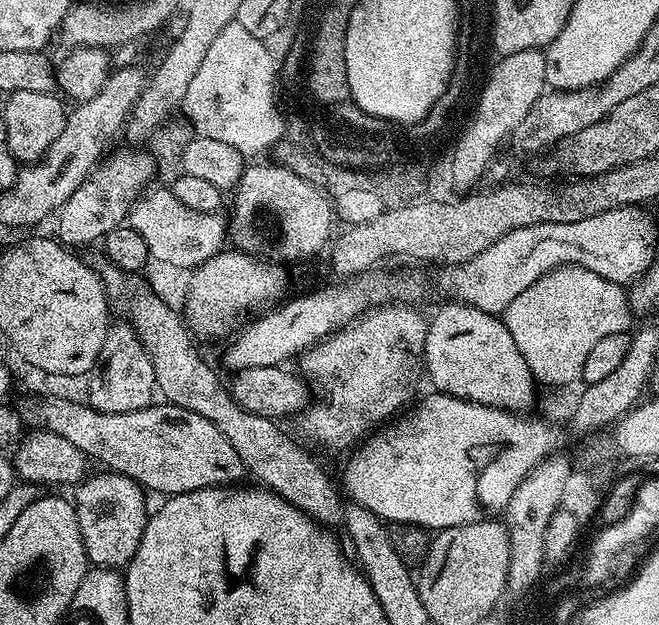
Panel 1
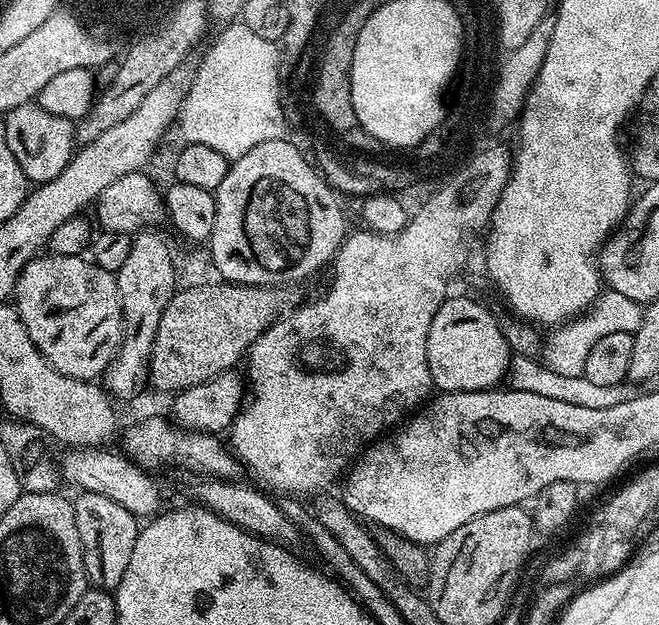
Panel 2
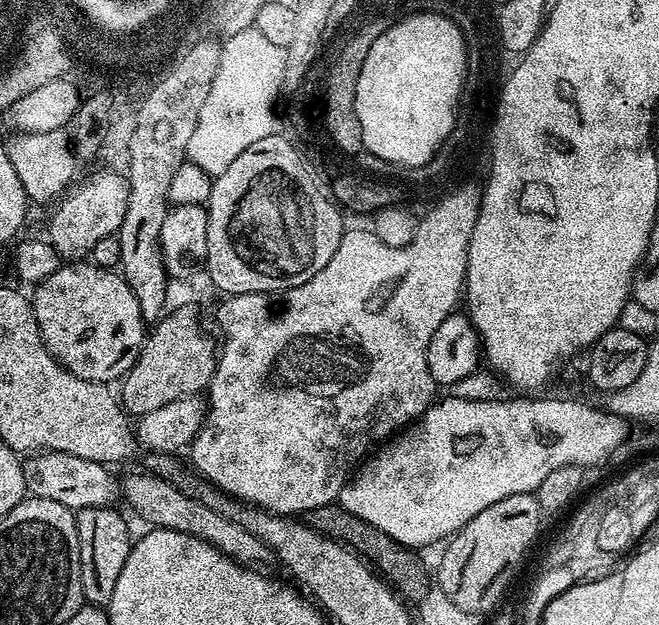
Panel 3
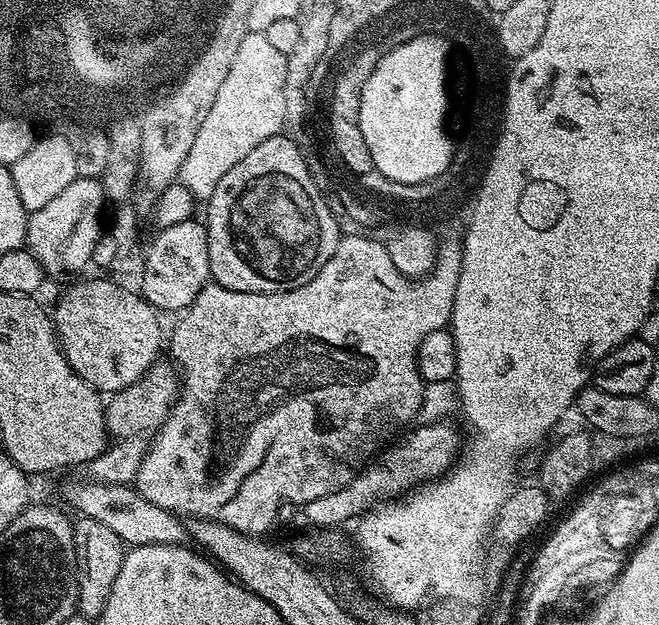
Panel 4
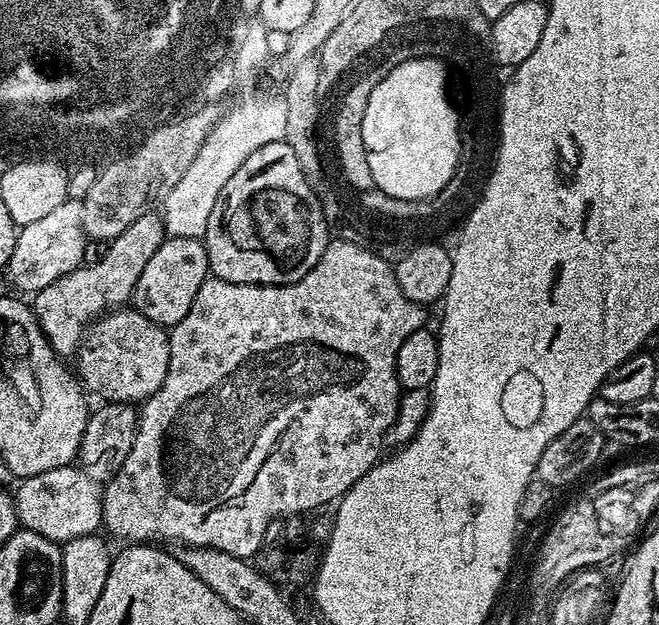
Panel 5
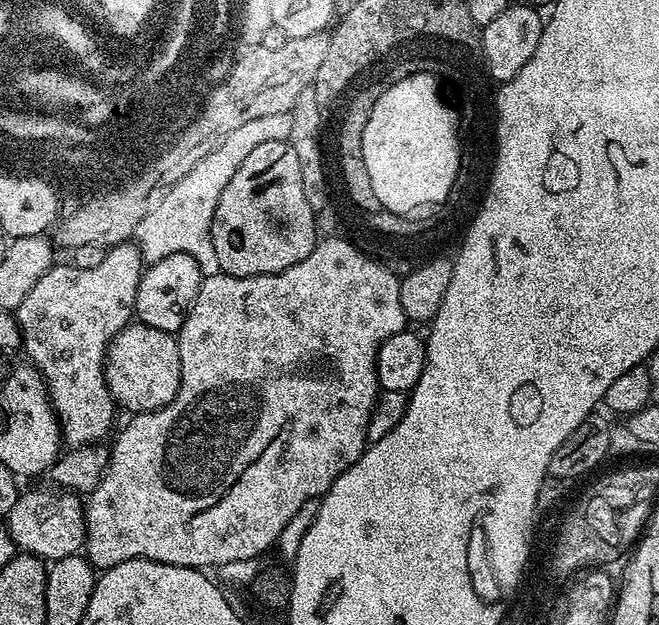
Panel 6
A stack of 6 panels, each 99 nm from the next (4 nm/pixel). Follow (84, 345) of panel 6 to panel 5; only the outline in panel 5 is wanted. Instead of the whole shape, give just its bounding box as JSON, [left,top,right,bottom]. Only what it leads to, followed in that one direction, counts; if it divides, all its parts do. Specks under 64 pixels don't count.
[35,210,165,358]

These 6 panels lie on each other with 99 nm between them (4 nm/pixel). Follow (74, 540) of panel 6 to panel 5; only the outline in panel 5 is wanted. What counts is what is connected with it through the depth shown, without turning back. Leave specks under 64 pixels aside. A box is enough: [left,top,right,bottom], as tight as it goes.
[15,466,104,545]

